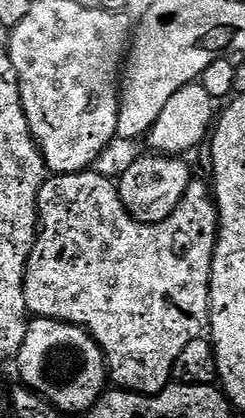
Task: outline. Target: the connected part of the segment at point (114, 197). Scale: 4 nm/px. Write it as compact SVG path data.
M97 171L53 175L43 183L37 200L37 220L39 222L37 239L33 242L33 250L25 268L25 308L34 318L52 317L54 321L67 321L71 325L80 325L82 329L86 329L101 345L101 350L105 352L107 373L114 386L131 393L162 393L174 376L177 360L179 354L183 352L183 347L187 347L191 339L202 336L209 325L209 284L219 228L215 194L206 182L204 185L197 179L190 180L179 207L175 207L170 217L163 219L163 223L144 225L136 221L125 210L116 184L112 180L109 182L103 174L93 172Z

